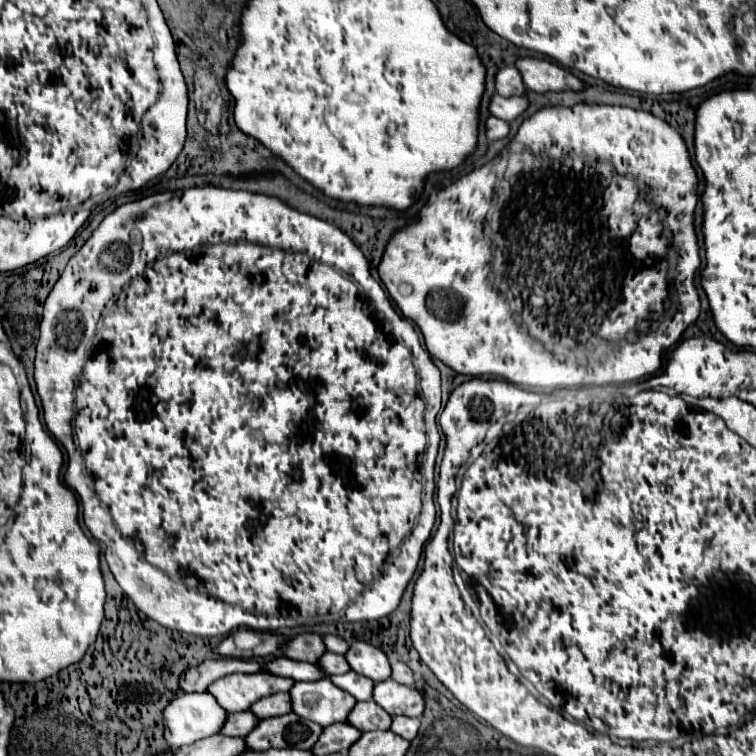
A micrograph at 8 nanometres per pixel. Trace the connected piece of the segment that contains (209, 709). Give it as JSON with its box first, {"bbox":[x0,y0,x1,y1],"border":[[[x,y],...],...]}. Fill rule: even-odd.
{"bbox":[165,692,227,746],"border":[[[209,692],[181,694],[165,708],[165,740],[169,746],[185,746],[219,732],[227,712]]]}

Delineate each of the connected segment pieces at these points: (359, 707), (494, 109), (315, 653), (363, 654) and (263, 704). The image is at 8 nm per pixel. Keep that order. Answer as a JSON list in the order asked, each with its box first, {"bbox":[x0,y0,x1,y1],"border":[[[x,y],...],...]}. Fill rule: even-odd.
[{"bbox":[347,700,391,732],"border":[[[373,700],[367,702],[357,702],[351,710],[351,716],[347,716],[347,722],[359,732],[369,732],[369,730],[389,730],[391,726],[391,716],[385,714],[383,708],[379,708]]]},{"bbox":[489,96,529,122],"border":[[[493,96],[489,102],[489,114],[495,118],[501,118],[505,122],[515,120],[519,114],[523,114],[527,110],[529,102],[523,96],[511,96],[511,98],[503,98],[503,96]]]},{"bbox":[281,632,325,664],"border":[[[309,632],[289,638],[287,646],[283,646],[281,650],[281,654],[291,660],[301,660],[311,664],[315,664],[323,652],[325,652],[323,638],[319,634],[309,634]]]},{"bbox":[347,642,391,682],"border":[[[351,642],[349,650],[347,650],[347,664],[351,666],[351,670],[371,678],[373,682],[383,682],[387,678],[391,678],[391,666],[389,666],[389,660],[387,656],[367,644],[367,642]]]},{"bbox":[251,692,291,718],"border":[[[287,692],[271,694],[271,696],[261,698],[259,702],[255,702],[255,706],[251,706],[251,712],[253,712],[257,718],[283,716],[283,714],[291,712],[291,698],[289,698]]]}]

